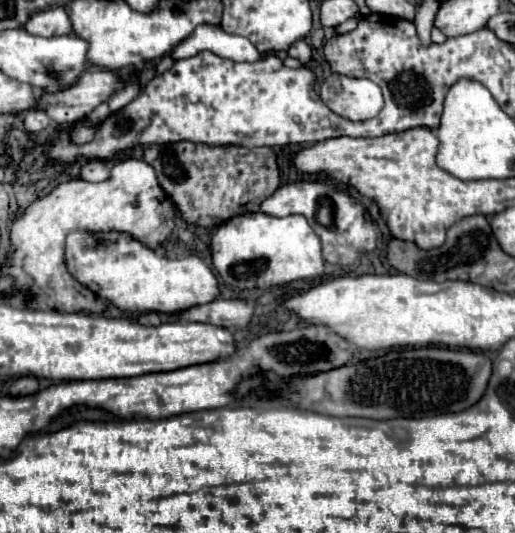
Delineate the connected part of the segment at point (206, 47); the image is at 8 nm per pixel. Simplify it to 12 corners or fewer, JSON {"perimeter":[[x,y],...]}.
{"perimeter":[[198,25],[172,59],[212,51],[232,61],[258,61],[260,51],[220,25]]}

